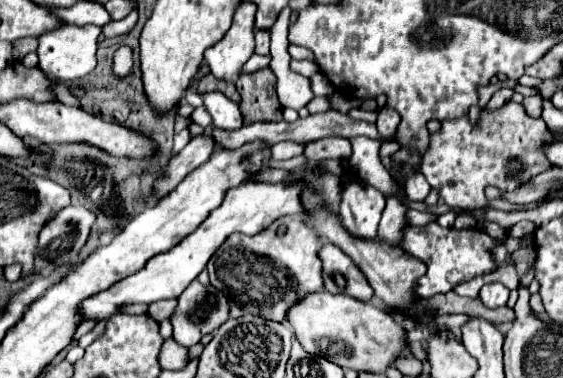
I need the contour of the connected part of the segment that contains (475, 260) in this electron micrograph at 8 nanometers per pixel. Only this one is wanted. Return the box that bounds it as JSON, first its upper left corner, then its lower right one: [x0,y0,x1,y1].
[398,220,496,298]

